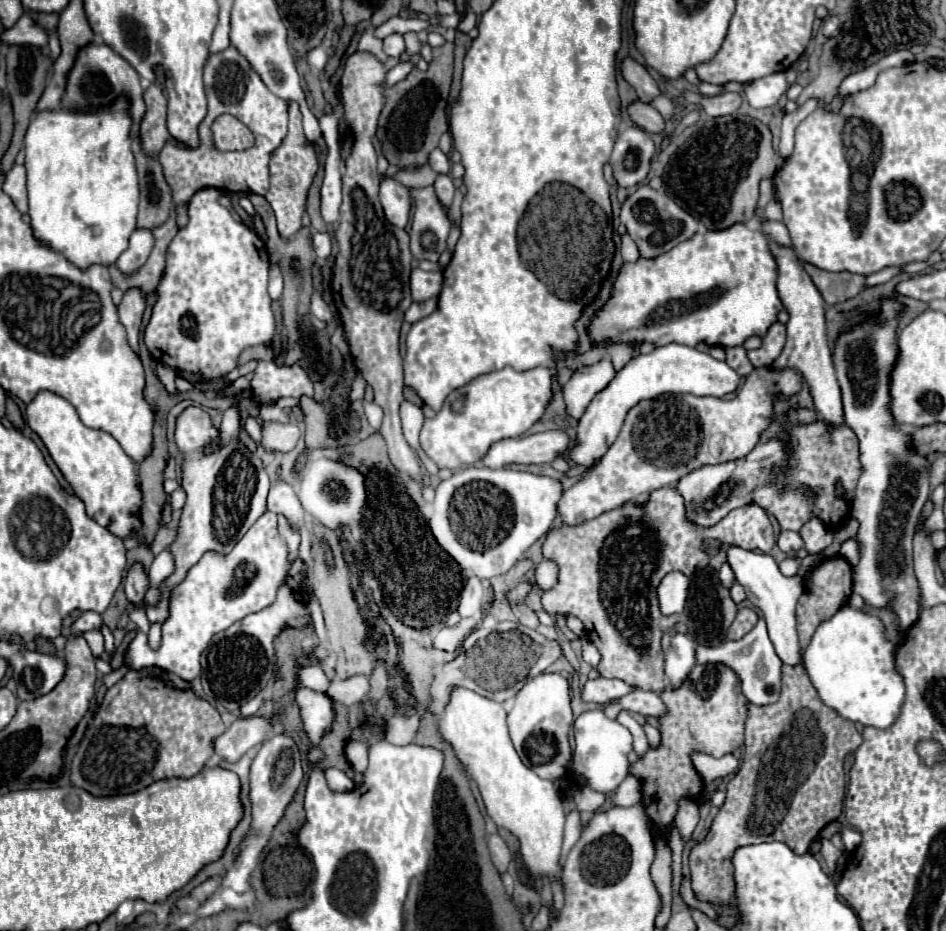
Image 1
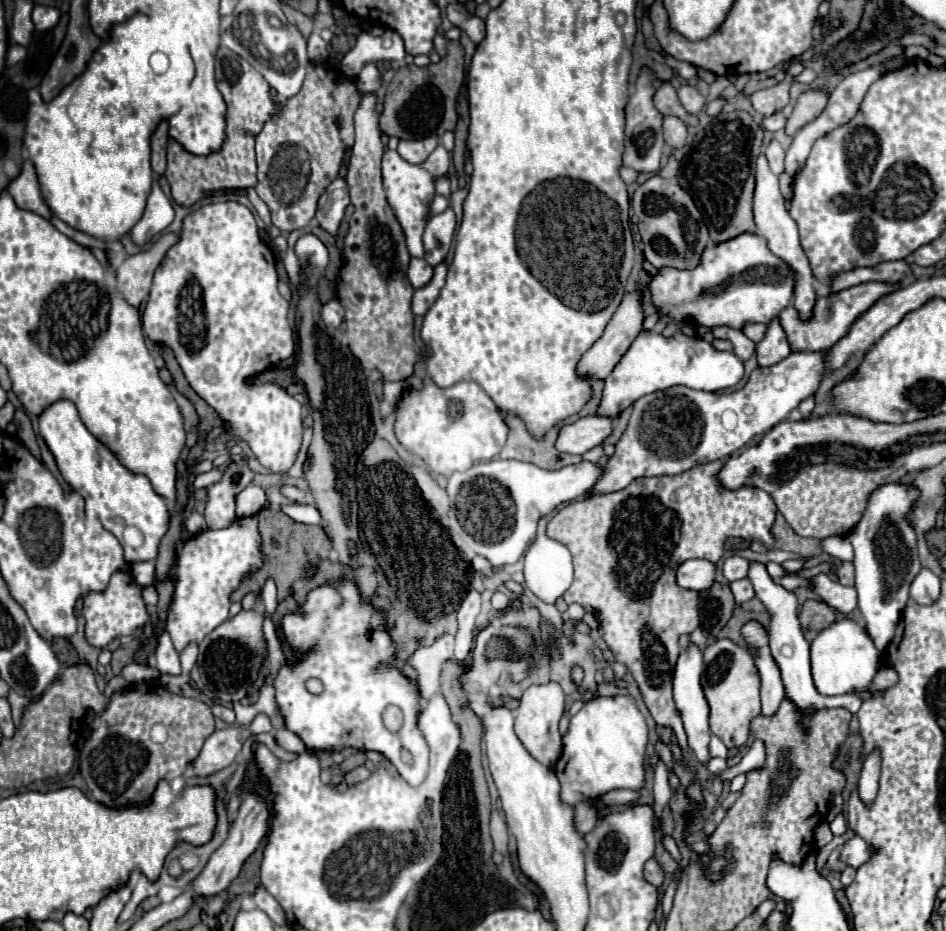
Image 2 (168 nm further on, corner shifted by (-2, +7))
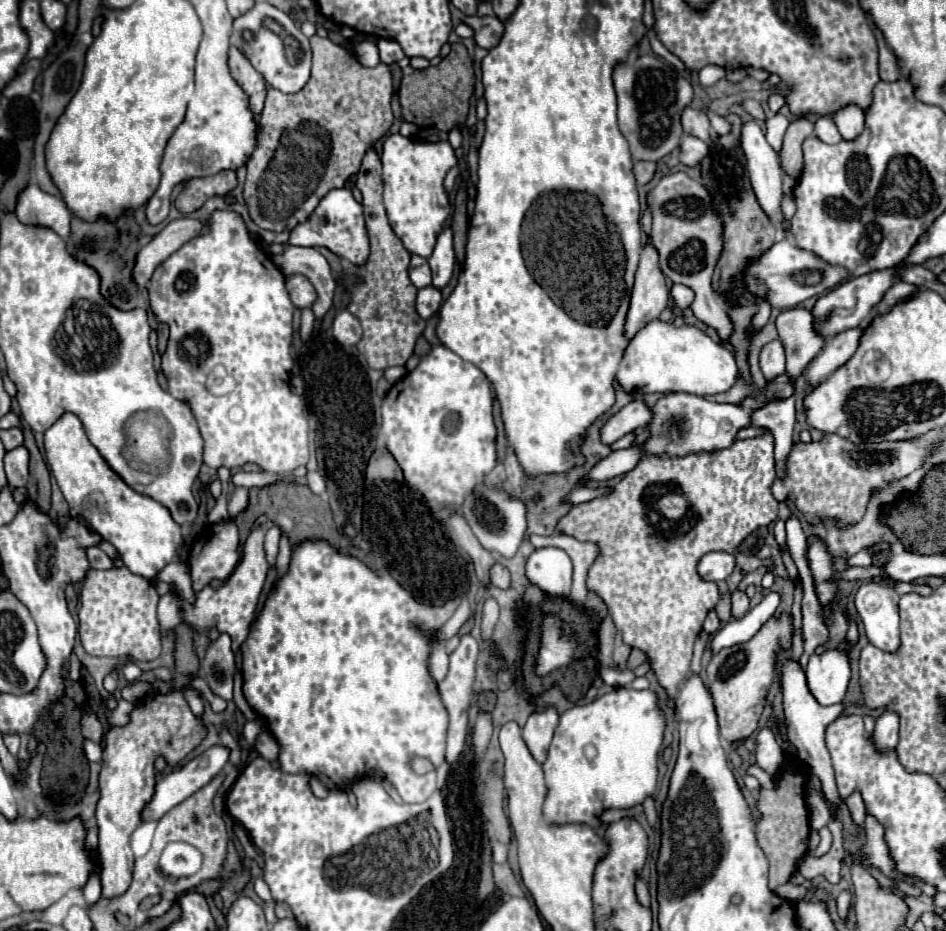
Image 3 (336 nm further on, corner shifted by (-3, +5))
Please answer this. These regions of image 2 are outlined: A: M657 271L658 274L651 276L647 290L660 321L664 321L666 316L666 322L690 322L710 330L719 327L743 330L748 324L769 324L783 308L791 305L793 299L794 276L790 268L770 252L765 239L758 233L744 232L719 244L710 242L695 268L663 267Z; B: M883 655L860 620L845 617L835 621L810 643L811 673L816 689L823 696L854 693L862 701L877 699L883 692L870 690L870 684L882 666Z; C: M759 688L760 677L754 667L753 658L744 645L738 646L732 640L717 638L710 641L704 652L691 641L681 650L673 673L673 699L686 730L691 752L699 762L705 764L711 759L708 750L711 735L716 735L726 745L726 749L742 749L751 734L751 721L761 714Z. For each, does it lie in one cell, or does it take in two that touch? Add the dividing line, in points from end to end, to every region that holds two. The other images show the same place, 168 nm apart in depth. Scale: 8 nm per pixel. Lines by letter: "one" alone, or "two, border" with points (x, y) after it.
A: one
B: one
C: two, border (703, 652), (700, 686), (708, 707), (708, 727), (711, 734)

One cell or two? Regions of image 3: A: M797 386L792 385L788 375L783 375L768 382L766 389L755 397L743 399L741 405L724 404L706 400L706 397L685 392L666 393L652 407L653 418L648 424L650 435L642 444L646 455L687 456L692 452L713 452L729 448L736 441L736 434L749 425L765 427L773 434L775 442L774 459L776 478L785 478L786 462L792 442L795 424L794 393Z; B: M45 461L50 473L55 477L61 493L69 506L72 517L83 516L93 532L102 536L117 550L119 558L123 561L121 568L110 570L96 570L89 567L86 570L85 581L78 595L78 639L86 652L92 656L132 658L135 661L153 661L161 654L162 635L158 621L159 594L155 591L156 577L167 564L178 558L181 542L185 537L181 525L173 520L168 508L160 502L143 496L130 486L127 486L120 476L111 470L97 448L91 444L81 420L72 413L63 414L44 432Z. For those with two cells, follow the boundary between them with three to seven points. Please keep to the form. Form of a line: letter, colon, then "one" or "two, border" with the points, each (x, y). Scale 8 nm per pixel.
A: two, border (793, 395), (773, 397), (755, 409), (750, 414), (751, 424)
B: two, border (124, 564), (131, 572), (154, 582)

